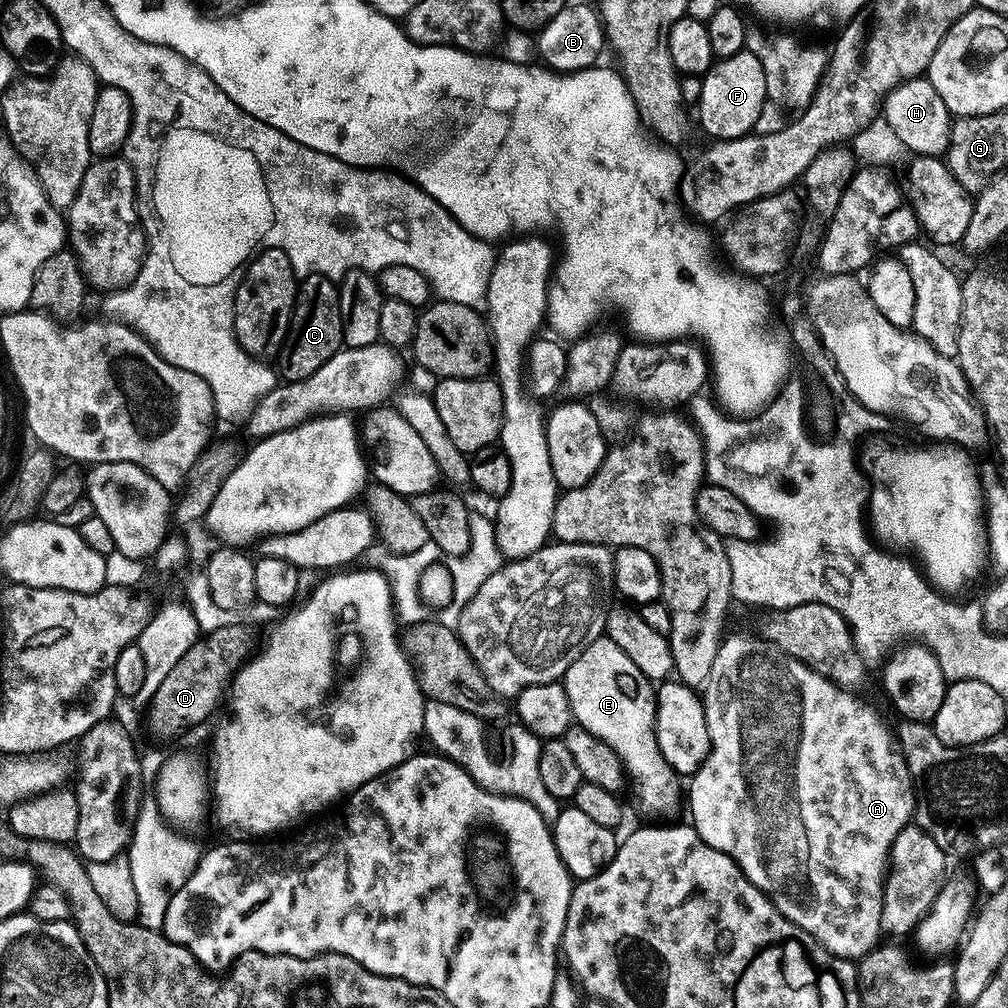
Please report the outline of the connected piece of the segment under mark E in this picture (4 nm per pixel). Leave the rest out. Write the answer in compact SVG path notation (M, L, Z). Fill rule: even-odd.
M607 638L589 639L584 645L584 649L578 654L578 658L566 670L562 681L568 701L572 707L572 718L575 723L581 724L594 738L606 742L613 755L619 760L621 769L632 779L632 792L636 795L636 804L640 807L640 812L644 816L668 816L680 804L682 800L682 788L678 774L668 764L662 754L656 737L656 692L654 691L653 681L647 680L622 654L622 650Z

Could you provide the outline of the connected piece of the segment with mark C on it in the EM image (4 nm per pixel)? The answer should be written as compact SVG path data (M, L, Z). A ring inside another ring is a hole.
M326 276L303 277L296 293L288 337L278 357L278 362L286 362L286 366L278 366L278 370L292 370L292 381L305 380L310 374L322 370L322 366L326 366L326 362L330 362L330 358L343 347L344 323L337 281Z

